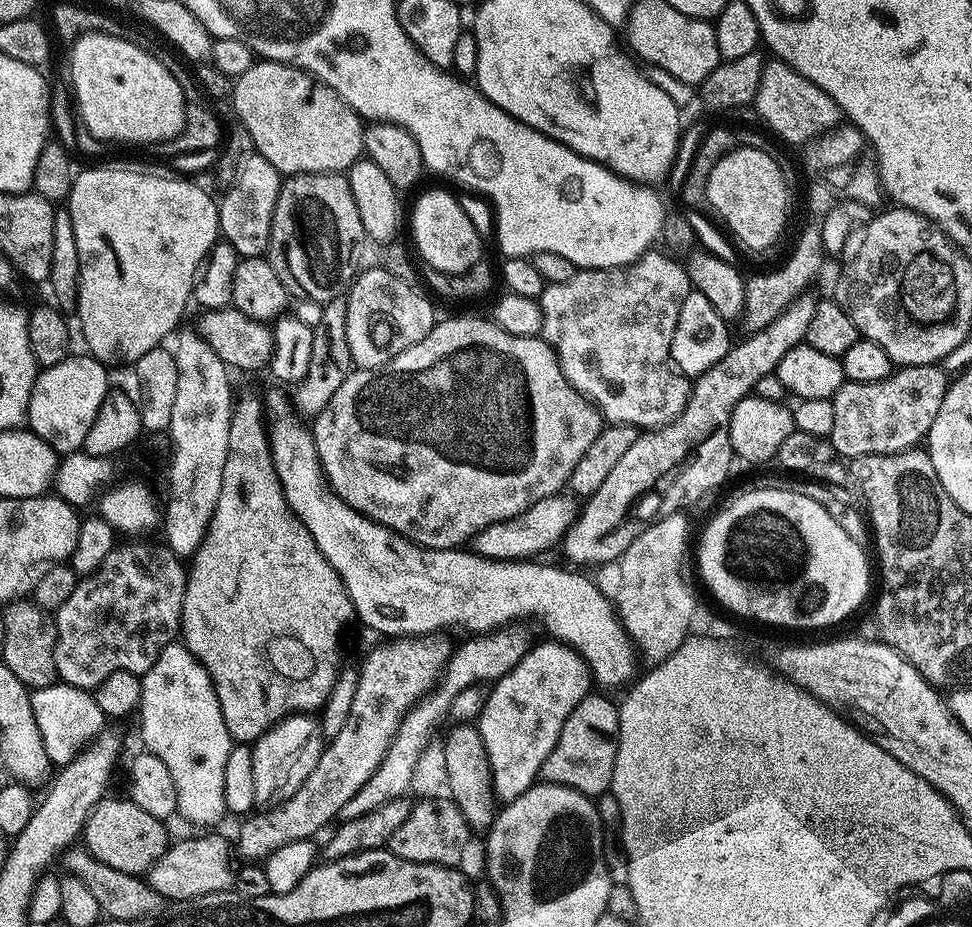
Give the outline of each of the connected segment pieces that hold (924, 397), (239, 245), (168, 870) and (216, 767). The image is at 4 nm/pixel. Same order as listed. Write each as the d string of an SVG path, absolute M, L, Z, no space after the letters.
M940 364L900 366L878 382L847 381L831 399L834 430L830 439L837 457L885 456L917 447L934 426L949 383L949 373Z
M252 154L245 159L244 165L236 174L236 179L227 185L228 193L219 197L220 236L240 257L264 256L270 242L270 230L274 218L274 206L278 202L282 174L266 158Z
M196 834L200 836L192 836L189 840L180 840L173 843L162 854L162 858L158 858L158 862L154 862L154 866L148 869L146 879L148 885L154 890L158 890L158 894L164 897L165 901L175 902L178 900L189 900L190 898L198 898L206 894L214 894L215 892L227 892L234 884L234 863L232 864L232 852L234 856L234 848L228 845L228 840L224 836L208 836L212 834Z
M173 642L168 644L160 651L159 658L150 666L150 670L145 672L142 677L142 687L140 689L140 707L138 717L140 716L140 736L144 739L143 747L147 751L154 753L158 758L162 758L162 763L166 770L170 770L170 778L174 778L174 790L176 791L176 811L182 817L185 816L192 824L197 824L197 829L208 830L211 824L216 824L220 819L226 816L224 810L224 799L222 798L222 781L224 768L226 767L226 758L230 758L230 750L234 746L234 741L230 730L226 730L226 718L222 718L222 706L218 706L218 694L212 685L210 674L203 666L190 654L190 650L184 647L183 643Z

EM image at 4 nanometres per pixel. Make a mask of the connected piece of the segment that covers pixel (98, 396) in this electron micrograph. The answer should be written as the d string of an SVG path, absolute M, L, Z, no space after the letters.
M70 354L56 366L41 369L31 388L27 425L38 438L42 438L57 454L81 451L94 418L101 408L101 400L110 390L107 365L91 354Z

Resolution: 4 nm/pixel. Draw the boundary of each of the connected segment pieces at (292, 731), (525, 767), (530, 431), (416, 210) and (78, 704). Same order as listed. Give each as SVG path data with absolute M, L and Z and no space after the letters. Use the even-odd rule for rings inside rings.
M311 715L287 716L275 724L266 735L251 745L254 758L254 802L256 808L269 810L286 803L310 778L310 770L318 762L322 751L320 725Z
M559 642L537 643L484 697L478 727L492 767L492 788L501 801L518 798L537 783L542 762L554 750L566 718L590 694L592 672L578 653Z
M452 316L449 320L441 319L432 327L430 334L422 338L422 342L414 342L414 346L402 350L402 354L383 368L362 368L349 372L346 382L334 390L334 398L330 398L330 402L326 402L324 409L311 421L310 431L324 475L350 507L423 548L459 548L486 530L486 526L506 522L506 518L522 514L522 510L534 506L534 502L557 495L567 485L574 466L578 466L578 458L582 458L590 442L598 438L601 427L599 408L569 382L556 349L550 347L547 340L540 336L510 334L491 319L483 320L480 316Z
M436 188L433 192L424 192L412 208L412 240L420 251L428 268L439 272L458 274L470 270L482 259L480 252L480 232L468 212L448 192Z
M57 682L45 688L31 689L31 694L34 722L38 722L38 731L42 733L42 746L46 746L46 754L53 765L69 764L105 727L106 718L102 710L98 710L98 702L91 691Z

